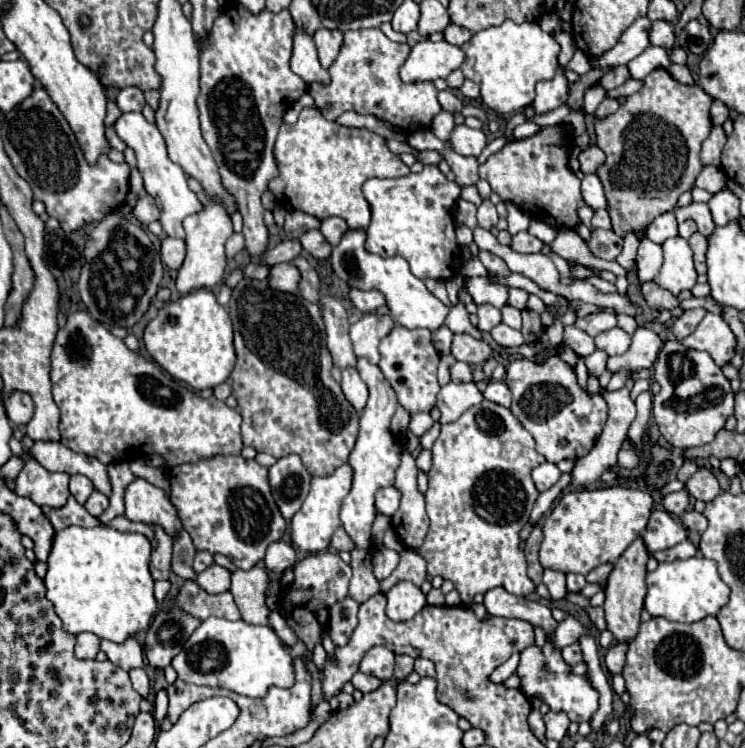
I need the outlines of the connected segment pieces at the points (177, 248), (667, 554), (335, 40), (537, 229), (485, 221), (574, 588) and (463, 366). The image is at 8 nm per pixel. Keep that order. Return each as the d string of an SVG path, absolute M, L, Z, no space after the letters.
M166 236L162 240L162 248L160 248L160 258L162 262L172 268L172 270L178 270L184 262L184 256L186 256L186 246L184 246L184 240L178 240L178 238L170 238Z
M684 540L680 544L676 544L674 548L668 548L668 550L662 550L662 552L656 552L656 560L658 562L670 562L670 560L676 560L676 558L690 558L696 554L696 548L690 540Z
M320 28L314 32L314 42L316 42L316 48L318 48L318 58L320 58L320 64L324 68L328 68L338 52L340 52L340 46L342 46L342 32L340 30L328 30L328 28Z
M536 218L530 222L528 232L534 234L536 238L540 238L540 240L546 242L546 244L550 244L550 242L558 236L558 228L552 228L550 224L546 224L546 222L542 222L542 220L536 220Z
M484 200L484 202L478 206L478 226L490 230L492 226L496 226L496 222L498 222L496 206L494 206L490 200Z
M568 574L568 592L582 592L582 588L586 586L586 578L582 574Z
M454 362L450 366L450 380L452 382L470 382L472 380L472 370L466 362Z

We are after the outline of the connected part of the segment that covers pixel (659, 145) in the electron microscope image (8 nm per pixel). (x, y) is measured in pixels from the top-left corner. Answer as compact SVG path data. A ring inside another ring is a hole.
M658 68L642 80L642 88L628 96L614 114L596 122L596 146L606 154L606 160L598 166L596 176L604 186L612 230L620 238L624 238L628 232L644 238L648 224L656 216L674 210L678 196L694 188L694 180L704 168L700 162L700 144L712 130L710 104L712 98L700 86L684 86L674 80L668 70Z

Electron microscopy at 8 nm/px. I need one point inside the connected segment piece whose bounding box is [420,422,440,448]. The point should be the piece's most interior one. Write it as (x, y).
(427, 440)

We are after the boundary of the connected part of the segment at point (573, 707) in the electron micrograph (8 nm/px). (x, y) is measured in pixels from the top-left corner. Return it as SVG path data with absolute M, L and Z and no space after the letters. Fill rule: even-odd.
M550 638L546 640L544 648L530 646L528 650L524 650L520 654L520 666L518 666L516 674L522 678L520 688L524 690L524 694L528 698L532 698L536 694L542 696L542 700L550 706L550 710L554 710L554 712L564 710L568 714L568 718L576 724L588 722L590 716L596 712L596 706L598 706L596 690L592 690L592 686L588 686L584 676L570 674L570 666L562 660L562 654L552 646Z

